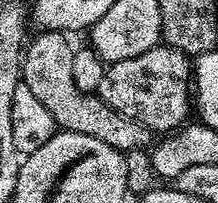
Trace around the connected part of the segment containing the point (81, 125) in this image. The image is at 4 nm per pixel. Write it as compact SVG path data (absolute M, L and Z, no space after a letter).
M41 31L36 35L38 37L34 41L32 38L26 44L25 56L21 58L21 80L27 87L31 87L35 99L39 99L39 103L43 103L43 107L47 107L47 111L51 111L51 115L58 127L66 133L91 135L95 139L115 147L120 153L126 154L132 149L144 150L150 144L150 130L146 126L140 125L138 121L132 121L127 115L123 115L120 108L113 107L113 109L109 109L108 103L103 98L97 97L99 95L96 92L85 92L76 86L75 76L72 74L75 49L74 46L69 46L69 41L65 38L68 36L61 31Z

